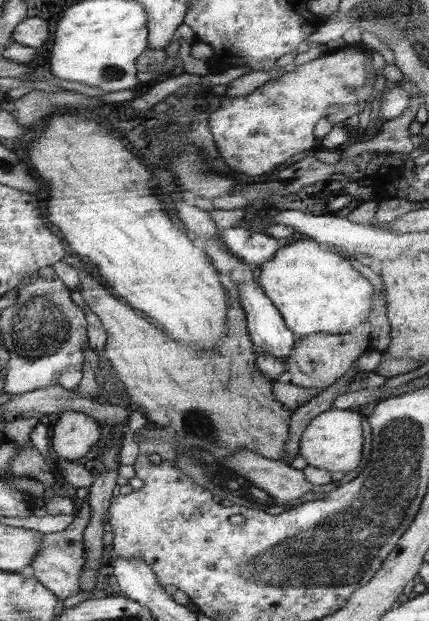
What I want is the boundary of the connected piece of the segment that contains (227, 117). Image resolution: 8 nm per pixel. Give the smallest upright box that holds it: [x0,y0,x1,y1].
[208,44,370,178]

